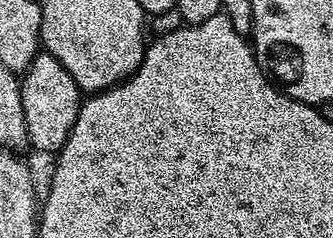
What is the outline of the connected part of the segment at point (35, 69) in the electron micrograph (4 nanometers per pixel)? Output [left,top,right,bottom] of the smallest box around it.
[21,50,84,154]

